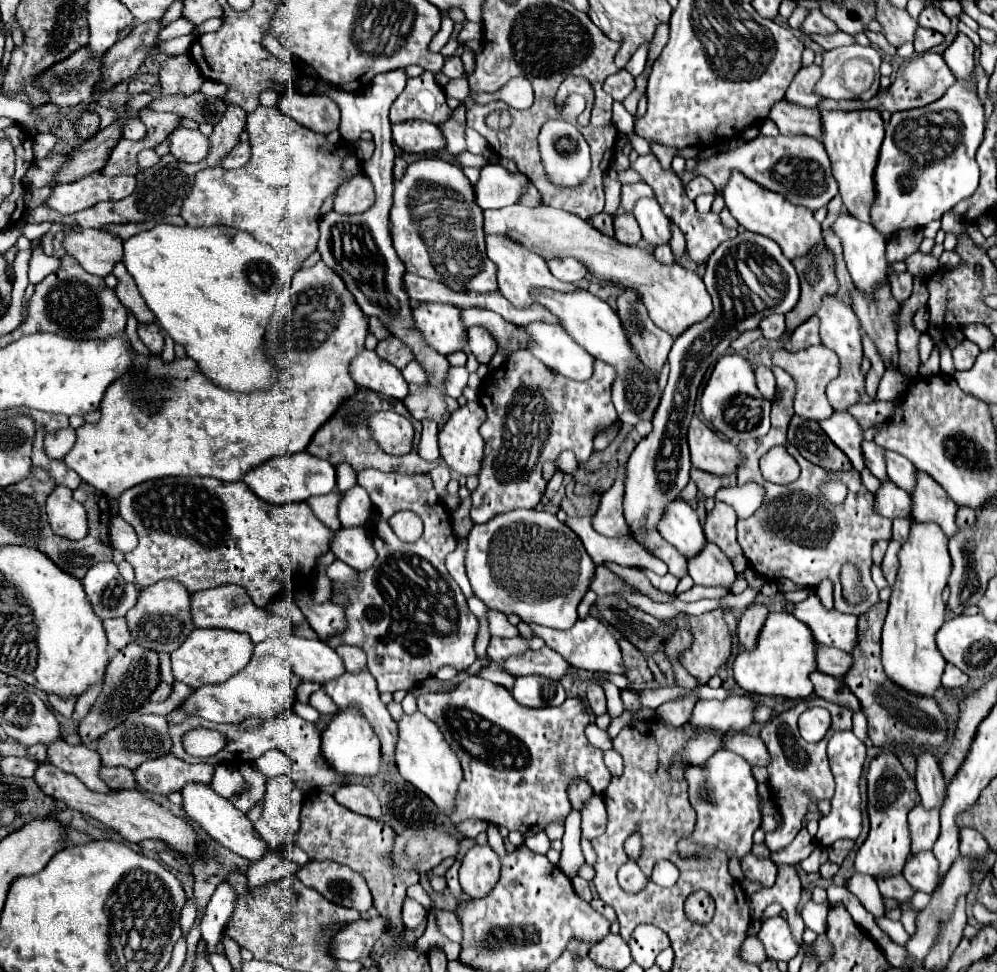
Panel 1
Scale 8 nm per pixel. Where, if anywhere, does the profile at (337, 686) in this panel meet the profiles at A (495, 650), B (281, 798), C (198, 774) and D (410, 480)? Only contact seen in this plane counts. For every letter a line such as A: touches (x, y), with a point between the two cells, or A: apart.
A: apart
B: apart
C: apart
D: touches (373, 679)

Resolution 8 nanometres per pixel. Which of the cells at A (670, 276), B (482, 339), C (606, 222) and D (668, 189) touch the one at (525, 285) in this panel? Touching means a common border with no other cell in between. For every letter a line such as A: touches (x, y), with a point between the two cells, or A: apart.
A: touches (519, 242)
B: apart
C: apart
D: apart

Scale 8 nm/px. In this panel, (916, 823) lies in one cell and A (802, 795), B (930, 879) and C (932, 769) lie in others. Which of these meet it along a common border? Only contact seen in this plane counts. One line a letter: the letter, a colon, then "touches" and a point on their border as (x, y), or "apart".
A: apart
B: touches (920, 850)
C: touches (928, 808)

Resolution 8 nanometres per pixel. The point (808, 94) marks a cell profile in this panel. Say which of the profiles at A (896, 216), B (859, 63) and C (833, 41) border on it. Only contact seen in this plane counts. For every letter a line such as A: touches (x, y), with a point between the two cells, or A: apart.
A: apart
B: touches (818, 81)
C: apart

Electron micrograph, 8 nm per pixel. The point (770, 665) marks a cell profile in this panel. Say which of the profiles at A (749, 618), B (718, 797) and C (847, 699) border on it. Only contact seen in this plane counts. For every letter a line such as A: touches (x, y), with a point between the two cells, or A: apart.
A: touches (757, 635)
B: apart
C: touches (812, 682)

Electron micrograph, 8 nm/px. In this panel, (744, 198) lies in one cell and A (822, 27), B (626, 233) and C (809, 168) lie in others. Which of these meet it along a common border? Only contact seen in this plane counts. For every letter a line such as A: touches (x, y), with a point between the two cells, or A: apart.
A: apart
B: apart
C: touches (765, 188)

